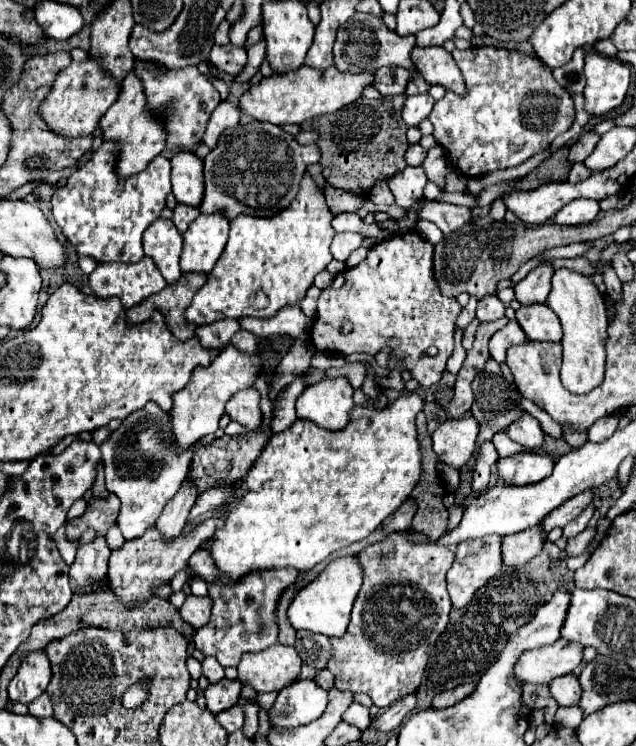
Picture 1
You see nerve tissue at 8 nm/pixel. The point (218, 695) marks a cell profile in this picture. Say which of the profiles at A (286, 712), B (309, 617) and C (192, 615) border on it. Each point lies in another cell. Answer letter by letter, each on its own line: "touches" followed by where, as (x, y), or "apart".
A: apart
B: apart
C: apart

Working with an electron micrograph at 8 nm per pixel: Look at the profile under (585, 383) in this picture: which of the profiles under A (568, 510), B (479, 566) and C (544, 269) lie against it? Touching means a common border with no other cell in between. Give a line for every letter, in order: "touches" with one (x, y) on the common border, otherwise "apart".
A: apart
B: apart
C: touches (550, 286)

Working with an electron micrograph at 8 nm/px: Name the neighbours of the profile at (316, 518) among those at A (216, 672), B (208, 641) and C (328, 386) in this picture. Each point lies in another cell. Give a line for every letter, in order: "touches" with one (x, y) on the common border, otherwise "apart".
A: apart
B: touches (265, 570)
C: touches (326, 427)

